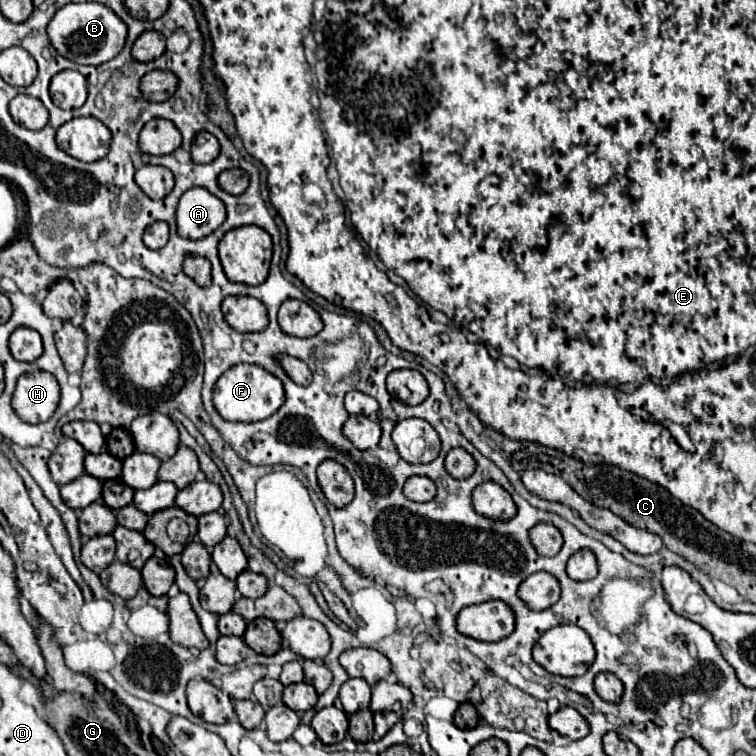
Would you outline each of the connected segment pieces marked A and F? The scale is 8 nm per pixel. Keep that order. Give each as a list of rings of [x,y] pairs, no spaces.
[[[202,187],[188,189],[176,209],[178,235],[184,239],[202,239],[216,231],[226,219],[224,203]]]
[[[236,365],[232,369],[228,369],[214,385],[214,407],[218,409],[218,413],[226,419],[226,421],[242,421],[242,423],[250,423],[250,421],[262,421],[266,417],[270,417],[272,413],[276,413],[280,409],[280,405],[284,403],[284,389],[280,379],[276,379],[274,375],[270,375],[268,371],[264,371],[258,365]]]

